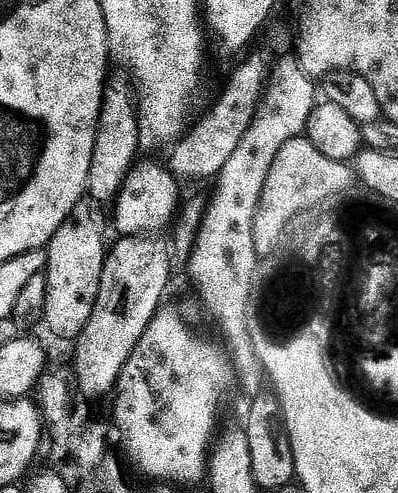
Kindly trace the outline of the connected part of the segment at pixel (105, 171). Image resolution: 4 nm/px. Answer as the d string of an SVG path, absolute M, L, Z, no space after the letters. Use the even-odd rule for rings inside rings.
M124 82L122 83L117 83L114 87L113 84L106 86L105 96L101 102L95 149L91 153L91 169L89 170L89 185L87 188L88 198L94 204L112 204L116 200L117 194L121 192L123 181L135 166L135 160L138 158L138 156L136 157L137 151L142 150L135 96L132 90Z

